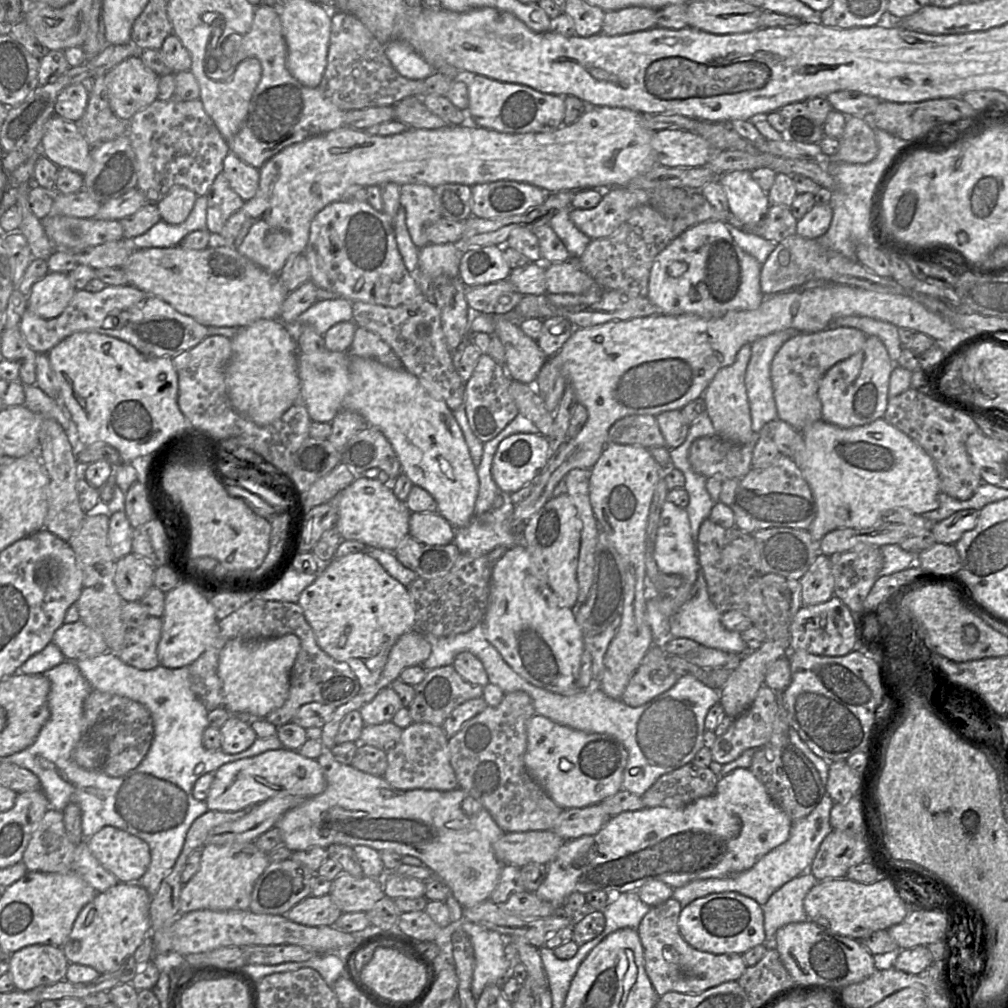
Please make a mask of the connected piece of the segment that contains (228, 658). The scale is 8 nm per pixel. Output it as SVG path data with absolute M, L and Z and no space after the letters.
M294 634L255 640L229 640L220 651L217 669L222 682L223 706L231 715L249 714L263 719L281 707L288 697L290 672L300 648L300 639Z

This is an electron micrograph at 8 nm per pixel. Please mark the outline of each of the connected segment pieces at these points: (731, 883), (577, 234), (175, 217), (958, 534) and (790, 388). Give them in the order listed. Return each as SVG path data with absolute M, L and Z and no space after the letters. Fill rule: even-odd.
M825 793L810 814L797 821L792 821L787 841L764 855L750 869L724 878L691 881L682 887L674 888L672 897L684 908L695 899L709 894L737 892L754 899L763 906L777 889L809 870L822 841L833 830L830 824L830 812L833 805L834 801Z
M570 208L562 209L549 221L549 225L565 245L570 256L578 259L584 253L591 239L581 232L570 220Z
M174 186L166 196L156 204L161 220L168 224L177 225L189 216L197 195L183 187Z
M967 509L937 522L932 527L936 543L955 545L965 532L973 530L977 526L979 516L980 511Z
M851 327L827 328L817 333L799 333L786 341L772 360L770 375L778 419L794 430L802 431L822 419L822 405L818 397L820 381L836 363L858 353L867 336Z

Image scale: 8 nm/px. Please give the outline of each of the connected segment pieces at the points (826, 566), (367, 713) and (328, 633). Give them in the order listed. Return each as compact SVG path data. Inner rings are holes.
M819 553L814 563L799 580L802 605L815 605L834 596L834 576L830 558Z
M391 686L383 688L372 700L359 709L365 725L391 722L393 716L403 707L398 694Z
M362 552L334 557L322 565L324 567L316 580L300 594L298 604L319 647L334 660L348 664L362 689L371 687L378 681L395 642L415 628L415 611L408 590L391 577L376 559Z

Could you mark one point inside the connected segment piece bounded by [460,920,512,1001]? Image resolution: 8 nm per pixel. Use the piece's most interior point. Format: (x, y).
(490, 964)

